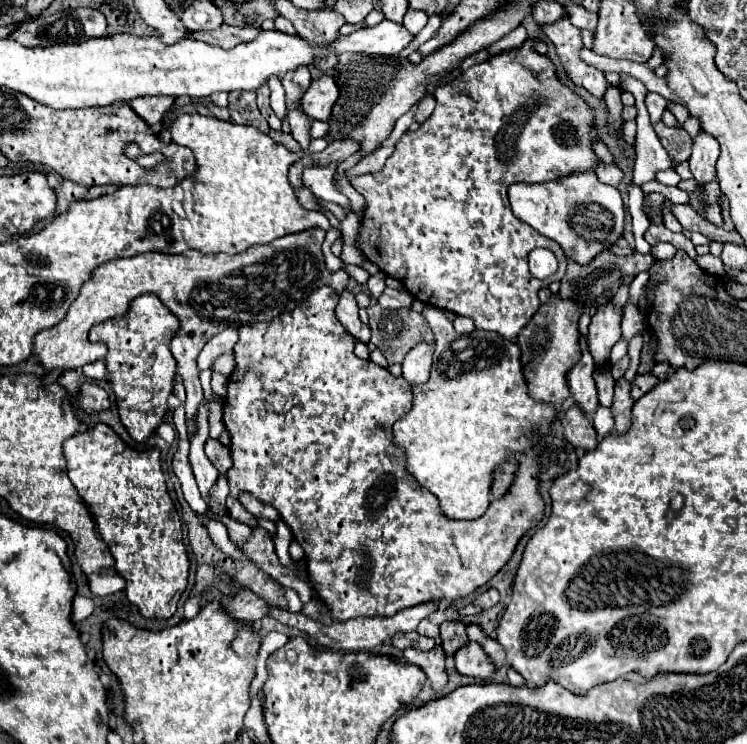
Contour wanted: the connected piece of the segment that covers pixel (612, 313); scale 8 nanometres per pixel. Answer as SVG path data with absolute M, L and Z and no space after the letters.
M600 304L598 314L592 316L588 328L588 348L596 366L604 366L610 360L610 348L620 340L622 314L610 304Z

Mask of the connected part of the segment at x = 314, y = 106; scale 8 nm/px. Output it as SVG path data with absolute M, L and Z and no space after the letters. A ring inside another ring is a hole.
M322 74L320 78L310 82L302 98L302 110L314 120L328 120L336 98L338 98L338 86L334 82L334 76Z

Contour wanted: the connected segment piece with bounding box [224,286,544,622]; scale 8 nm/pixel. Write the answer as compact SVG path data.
M320 286L316 292L308 296L306 302L296 306L292 312L284 312L284 316L276 316L276 320L264 322L264 324L246 324L238 330L238 342L234 346L236 356L236 368L228 378L228 394L224 400L224 426L230 432L230 452L234 466L228 470L228 484L230 484L230 496L234 500L240 500L240 494L250 494L256 500L274 506L280 512L280 518L288 528L294 532L294 540L304 548L306 554L306 566L308 574L314 580L314 586L318 590L318 596L330 606L332 620L346 622L350 618L368 616L368 618L384 618L392 616L404 608L418 606L424 602L454 602L458 598L464 598L472 594L476 588L484 586L512 556L518 540L534 528L544 514L544 500L538 494L538 462L536 452L528 452L520 458L520 468L516 472L514 484L508 490L508 494L502 500L494 500L490 508L476 520L448 520L444 512L440 512L440 504L432 492L426 488L420 488L416 480L412 480L412 474L404 468L404 450L396 448L392 444L392 424L410 412L412 408L412 386L402 378L390 374L386 368L374 364L372 360L360 360L352 352L354 338L348 334L348 330L340 324L340 320L334 314L334 308L338 304L338 294L328 288Z

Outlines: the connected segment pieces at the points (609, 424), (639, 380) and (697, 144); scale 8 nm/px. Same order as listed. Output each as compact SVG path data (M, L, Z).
M600 406L600 408L596 410L596 416L594 416L594 428L596 428L600 440L606 438L606 436L614 430L614 418L612 418L610 408Z
M644 374L644 376L636 376L632 382L632 400L640 400L646 392L650 392L654 386L658 384L658 378L654 374Z
M700 132L692 146L690 156L690 172L698 184L706 184L716 178L716 160L718 160L718 144L706 132Z

